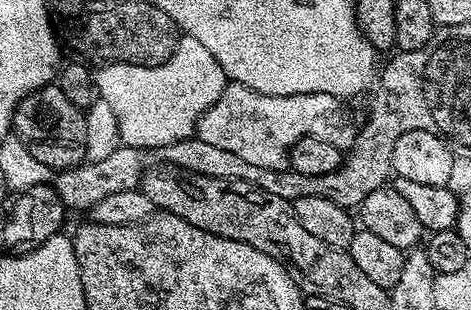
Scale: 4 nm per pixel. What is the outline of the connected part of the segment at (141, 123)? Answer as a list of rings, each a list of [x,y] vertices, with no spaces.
[[[180,36],[177,41],[176,49],[171,55],[171,59],[165,64],[159,64],[155,67],[145,68],[139,67],[135,64],[127,64],[122,61],[113,61],[106,62],[102,64],[99,71],[94,72],[94,88],[98,98],[101,98],[103,101],[107,102],[110,106],[115,119],[117,119],[118,131],[119,131],[119,140],[122,144],[131,146],[133,148],[144,148],[144,149],[154,149],[161,148],[167,145],[173,145],[177,141],[188,140],[196,132],[196,125],[198,119],[208,110],[211,106],[214,105],[221,98],[222,94],[225,91],[225,86],[228,85],[229,80],[223,71],[222,67],[219,65],[219,61],[211,55],[211,51],[207,49],[203,44],[199,43],[194,37]]]

